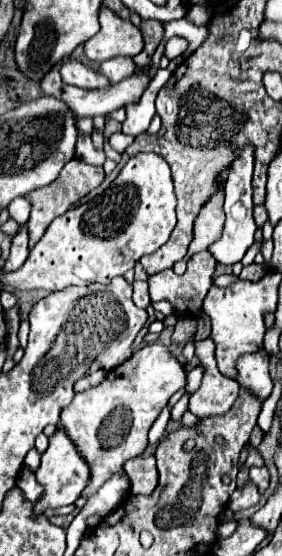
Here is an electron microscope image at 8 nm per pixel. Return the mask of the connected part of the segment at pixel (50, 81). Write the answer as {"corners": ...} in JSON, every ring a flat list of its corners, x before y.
{"corners":[[64,60,56,64,54,70,50,70,50,74,44,76,40,88,42,88,44,94,50,94,50,96,56,96,56,98,64,100,64,102,68,104,68,108,74,112,76,118,82,118,82,116,94,118,94,116,98,116,98,114,110,114,110,112,114,112,114,110,118,110,118,108,124,108,124,106,128,106,128,104,136,104,136,102,140,100,142,92,148,88,150,80,152,80,152,76,150,76,152,64,148,64,148,66,142,68,142,72,134,72,132,76,128,76,128,78,116,82,116,84,110,84,108,88,82,90,82,88,76,88,76,86,66,86,66,84,60,80,59,70,63,61]]}

